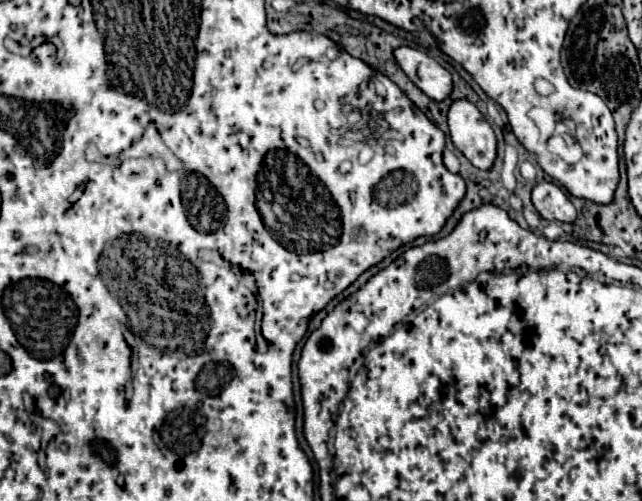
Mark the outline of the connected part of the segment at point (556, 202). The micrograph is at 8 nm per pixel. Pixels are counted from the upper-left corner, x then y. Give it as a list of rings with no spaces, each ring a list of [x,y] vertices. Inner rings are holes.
[[[540,182],[532,190],[532,204],[540,212],[542,218],[554,222],[574,222],[576,220],[576,208],[568,200],[568,196],[552,182]]]

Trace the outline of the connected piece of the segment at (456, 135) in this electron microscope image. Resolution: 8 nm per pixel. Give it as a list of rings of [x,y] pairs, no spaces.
[[[456,100],[448,112],[454,146],[480,170],[490,170],[496,160],[496,136],[480,110],[468,100]]]

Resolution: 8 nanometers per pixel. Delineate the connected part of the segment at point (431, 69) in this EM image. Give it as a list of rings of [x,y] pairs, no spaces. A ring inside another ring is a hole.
[[[398,48],[394,52],[396,62],[404,74],[432,100],[442,102],[452,94],[452,76],[434,58],[414,48]]]

